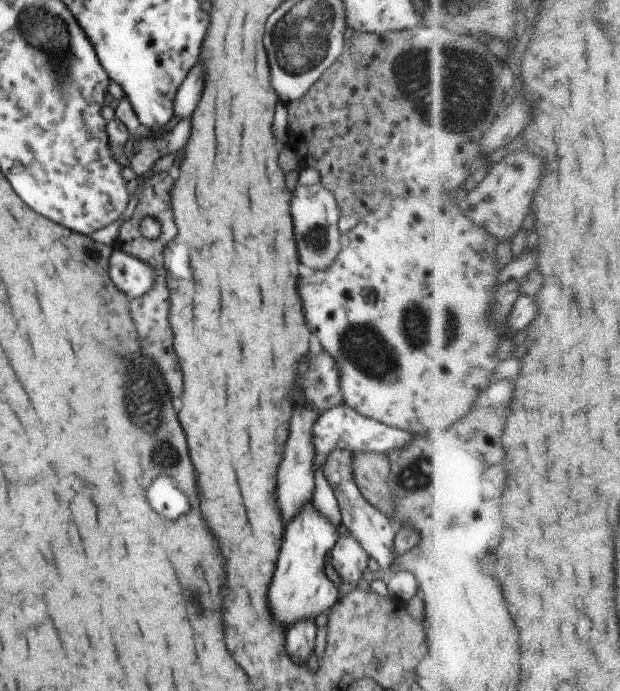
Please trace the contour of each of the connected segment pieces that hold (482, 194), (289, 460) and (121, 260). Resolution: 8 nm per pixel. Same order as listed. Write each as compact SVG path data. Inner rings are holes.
M528 150L514 152L512 156L506 156L502 162L496 164L478 188L463 193L459 206L469 217L474 218L478 226L497 237L500 244L508 243L518 236L524 220L532 210L532 202L542 184L544 166L546 162L542 158L536 158Z
M307 405L296 406L294 414L292 414L290 438L288 438L284 458L282 458L278 474L276 474L276 506L280 510L284 526L288 526L292 522L292 518L298 516L300 511L313 500L315 472L313 468L314 447L311 441L311 430L319 414L313 407L308 407Z
M121 245L114 246L110 255L109 275L116 288L130 300L150 291L155 280L147 257Z

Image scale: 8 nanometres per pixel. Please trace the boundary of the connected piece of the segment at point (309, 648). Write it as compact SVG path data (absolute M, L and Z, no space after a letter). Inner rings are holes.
M300 621L286 632L286 650L297 665L307 664L314 652L317 627L314 621Z

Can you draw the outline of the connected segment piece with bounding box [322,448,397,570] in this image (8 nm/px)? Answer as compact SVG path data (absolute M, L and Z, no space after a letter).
M334 449L326 459L322 468L328 484L332 487L339 509L341 522L349 530L361 547L375 558L383 570L390 570L396 564L397 556L394 552L394 539L397 533L395 521L388 518L378 507L372 506L360 492L353 477L353 454L349 449Z

